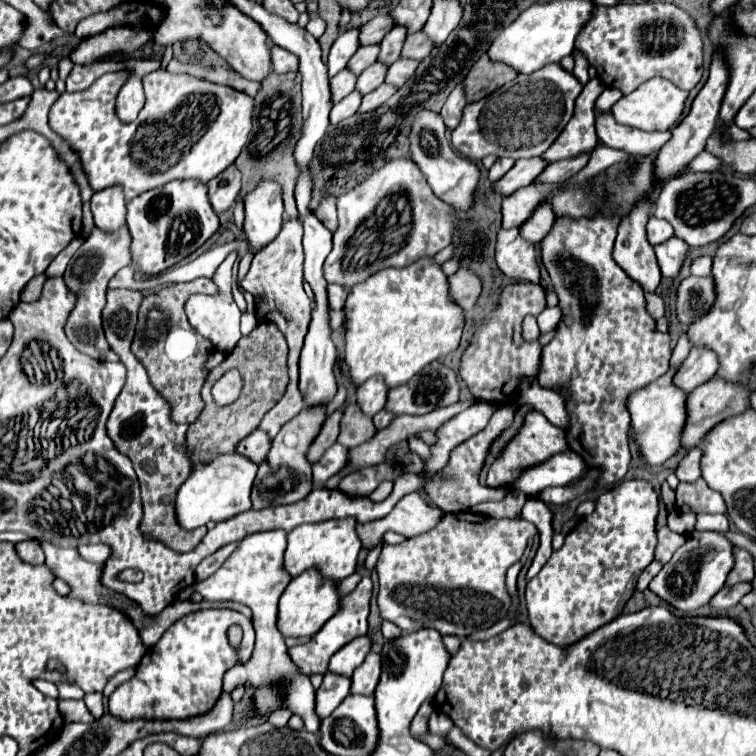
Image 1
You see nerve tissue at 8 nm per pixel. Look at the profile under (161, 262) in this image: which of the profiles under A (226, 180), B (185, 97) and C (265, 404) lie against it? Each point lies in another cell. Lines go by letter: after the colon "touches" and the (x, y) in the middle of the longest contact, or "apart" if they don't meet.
A: touches (209, 201)
B: touches (166, 183)
C: apart

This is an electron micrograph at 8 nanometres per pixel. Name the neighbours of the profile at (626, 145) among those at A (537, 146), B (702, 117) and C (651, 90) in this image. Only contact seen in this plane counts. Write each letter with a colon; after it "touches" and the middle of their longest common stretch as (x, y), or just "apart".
A: apart
B: touches (663, 144)
C: touches (635, 127)

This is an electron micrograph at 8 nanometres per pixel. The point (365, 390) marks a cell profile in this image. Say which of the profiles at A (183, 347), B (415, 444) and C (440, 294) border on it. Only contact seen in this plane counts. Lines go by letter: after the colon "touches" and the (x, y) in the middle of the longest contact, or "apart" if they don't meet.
A: apart
B: apart
C: touches (375, 376)

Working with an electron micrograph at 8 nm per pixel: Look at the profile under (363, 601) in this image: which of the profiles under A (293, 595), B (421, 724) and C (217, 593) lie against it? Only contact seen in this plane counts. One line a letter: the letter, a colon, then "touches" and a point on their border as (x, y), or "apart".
A: touches (330, 617)
B: apart
C: touches (294, 664)

